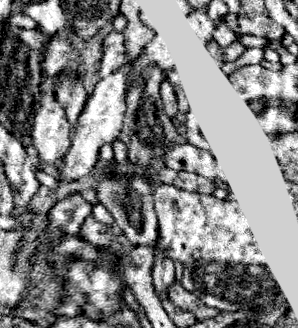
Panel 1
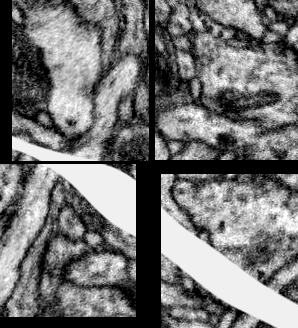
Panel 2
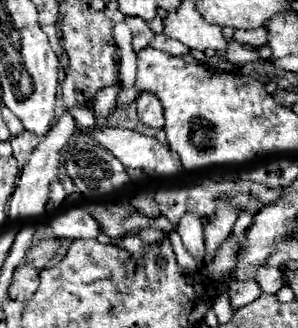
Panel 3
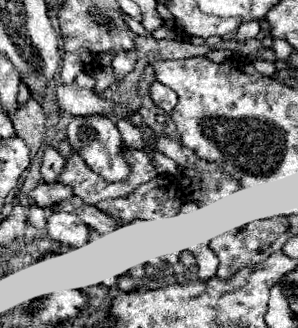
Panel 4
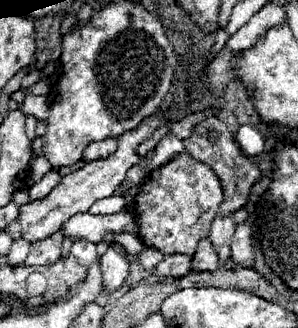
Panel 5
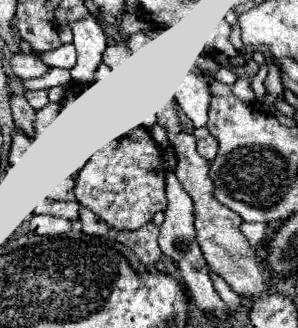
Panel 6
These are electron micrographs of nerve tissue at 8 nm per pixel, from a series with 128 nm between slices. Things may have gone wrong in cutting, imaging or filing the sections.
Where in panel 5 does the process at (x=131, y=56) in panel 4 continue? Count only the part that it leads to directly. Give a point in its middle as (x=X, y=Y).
(x=107, y=205)

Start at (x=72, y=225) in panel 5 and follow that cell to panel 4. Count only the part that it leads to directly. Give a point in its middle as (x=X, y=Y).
(x=95, y=137)

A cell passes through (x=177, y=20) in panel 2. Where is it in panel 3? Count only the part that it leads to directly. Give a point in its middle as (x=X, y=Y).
(x=142, y=33)

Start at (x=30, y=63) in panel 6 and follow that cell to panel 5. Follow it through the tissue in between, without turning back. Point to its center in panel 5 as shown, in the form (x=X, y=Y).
(x=115, y=266)

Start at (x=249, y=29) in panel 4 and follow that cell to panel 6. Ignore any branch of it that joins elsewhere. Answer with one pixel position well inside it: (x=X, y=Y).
(x=243, y=89)

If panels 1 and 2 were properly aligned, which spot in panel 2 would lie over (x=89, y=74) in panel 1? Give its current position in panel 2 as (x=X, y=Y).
(x=119, y=33)

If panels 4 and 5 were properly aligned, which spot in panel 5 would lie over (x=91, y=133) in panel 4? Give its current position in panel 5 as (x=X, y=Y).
(x=146, y=227)

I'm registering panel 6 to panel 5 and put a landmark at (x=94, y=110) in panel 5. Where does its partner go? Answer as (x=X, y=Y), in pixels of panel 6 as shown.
(x=238, y=136)

